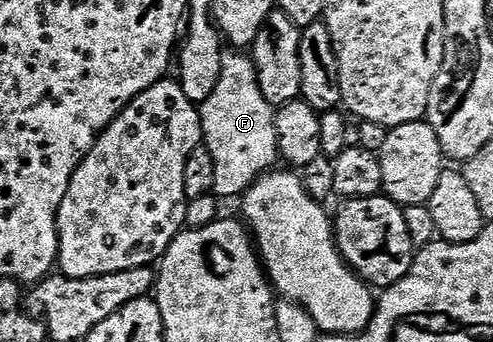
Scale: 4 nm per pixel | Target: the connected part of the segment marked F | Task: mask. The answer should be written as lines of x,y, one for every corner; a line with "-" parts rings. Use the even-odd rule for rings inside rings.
229,49
222,54
219,85
215,85
211,97
207,97
207,101
200,104
199,110
201,112
203,147
211,157
211,161
215,161
215,169
211,180
212,194
216,195
218,200
221,201
233,198
236,200
238,197
244,196
253,182
266,174
276,164
273,162
278,162
279,159
277,154
277,130
275,129
275,108
266,101
259,89
257,70
248,54
237,49

